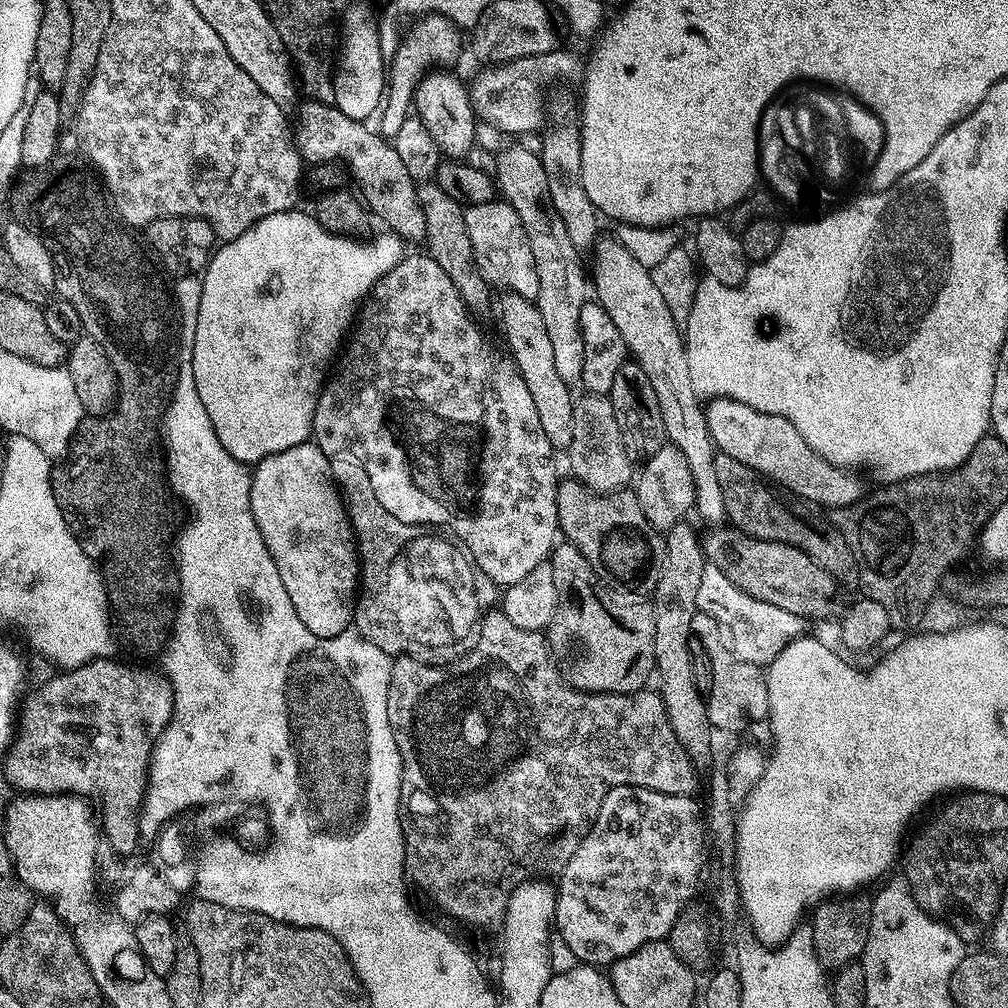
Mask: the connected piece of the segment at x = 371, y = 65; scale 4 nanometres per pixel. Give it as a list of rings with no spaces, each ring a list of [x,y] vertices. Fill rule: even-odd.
[[[358,4],[340,16],[338,28],[337,66],[333,73],[336,108],[355,120],[367,121],[379,111],[386,90],[386,56],[380,42],[380,30],[374,20],[369,20],[369,10]]]

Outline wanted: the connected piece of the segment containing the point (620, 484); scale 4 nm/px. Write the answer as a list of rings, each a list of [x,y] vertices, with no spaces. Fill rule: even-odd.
[[[604,394],[577,395],[574,400],[574,438],[566,450],[571,475],[596,492],[615,492],[633,483],[632,461],[622,446],[622,434],[618,430],[618,418],[614,418],[614,406]]]

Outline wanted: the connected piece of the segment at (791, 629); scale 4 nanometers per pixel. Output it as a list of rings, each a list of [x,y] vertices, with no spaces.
[[[711,562],[705,563],[702,582],[698,582],[696,607],[720,623],[732,653],[747,664],[772,664],[791,640],[805,635],[806,632],[806,622],[798,618],[798,614],[789,614],[778,606],[770,606],[770,602],[758,602],[750,598],[750,594],[738,590],[738,586],[734,586],[734,582],[730,582],[730,578],[722,574],[720,567]]]

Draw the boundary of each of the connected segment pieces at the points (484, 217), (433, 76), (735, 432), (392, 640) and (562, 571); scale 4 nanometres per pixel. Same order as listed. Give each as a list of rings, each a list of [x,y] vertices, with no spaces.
[[[503,199],[488,204],[469,204],[465,207],[466,234],[470,234],[472,261],[484,281],[493,289],[508,288],[511,295],[535,301],[538,294],[538,270],[534,266],[534,254],[530,254],[530,242],[518,214]]]
[[[432,70],[417,86],[415,92],[414,112],[421,122],[434,134],[441,153],[448,158],[464,158],[477,143],[476,129],[478,117],[472,107],[472,97],[466,84],[463,84],[452,70]]]
[[[731,396],[709,399],[704,413],[717,453],[738,458],[742,466],[750,466],[773,485],[821,509],[839,510],[859,502],[856,483],[861,477],[854,474],[848,480],[853,473],[818,455],[808,445],[808,438],[794,426],[794,422],[786,419],[781,413],[759,412],[754,410],[752,404],[738,402]]]
[[[339,452],[331,456],[330,459],[332,461],[332,481],[340,489],[340,499],[344,501],[344,508],[348,511],[348,520],[352,523],[353,532],[356,533],[356,546],[360,558],[360,589],[356,598],[356,611],[354,613],[355,631],[359,632],[362,638],[374,642],[374,646],[378,646],[378,650],[382,650],[386,655],[393,658],[407,658],[423,664],[447,666],[467,657],[471,653],[472,647],[478,642],[482,623],[480,588],[476,585],[478,569],[472,563],[472,557],[451,535],[445,534],[439,527],[427,524],[407,524],[390,515],[378,502],[378,498],[374,494],[374,486],[370,486],[370,474],[366,474],[366,466],[362,466],[362,462],[358,462],[358,458],[354,458],[354,454]]]
[[[560,542],[550,553],[550,563],[554,570],[554,586],[558,586],[558,606],[554,618],[546,629],[548,647],[552,649],[556,663],[560,665],[569,683],[584,692],[639,692],[647,685],[656,666],[654,650],[654,622],[651,603],[640,598],[625,598],[617,594],[601,580],[600,575],[586,562],[582,550],[572,544]]]

